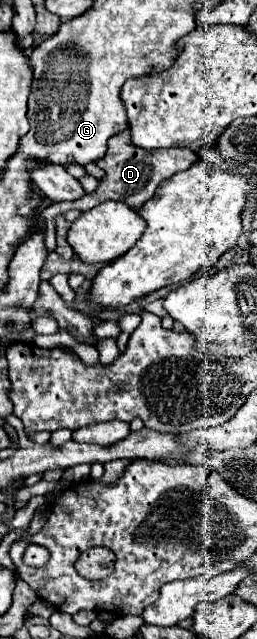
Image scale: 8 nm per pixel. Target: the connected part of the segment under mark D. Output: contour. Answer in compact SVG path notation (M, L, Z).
M129 128L111 136L109 144L107 144L107 152L103 158L99 158L95 164L105 172L105 176L99 180L99 186L95 192L85 194L81 200L64 201L54 203L46 211L43 212L43 219L47 228L45 237L45 246L49 252L54 251L57 246L56 240L56 224L55 218L59 214L65 214L68 210L91 210L93 206L105 202L105 200L123 200L133 208L141 208L147 200L153 198L157 186L165 180L171 178L175 172L187 170L191 164L195 164L199 160L197 152L189 150L189 148L159 148L159 150L145 150L139 148L131 142L131 132Z

